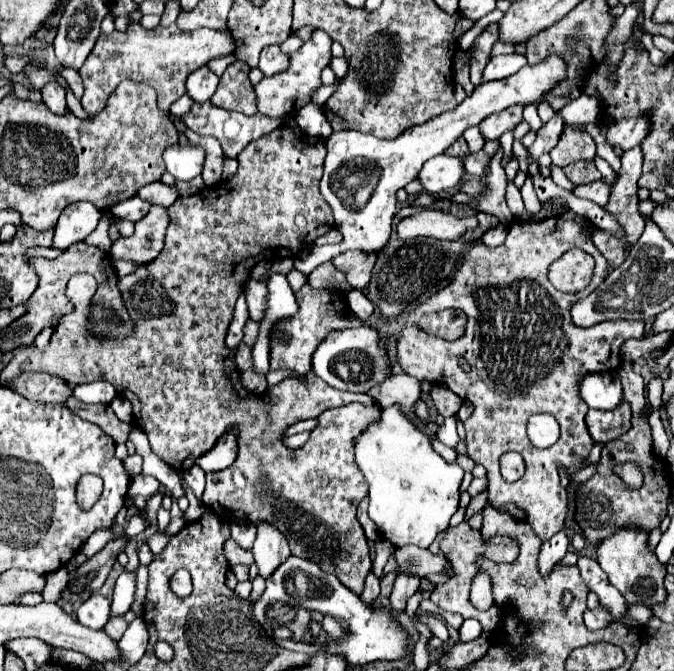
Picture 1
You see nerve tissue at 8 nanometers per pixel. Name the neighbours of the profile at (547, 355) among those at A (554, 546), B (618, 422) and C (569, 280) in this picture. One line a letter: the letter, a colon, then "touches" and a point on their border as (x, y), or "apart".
A: touches (553, 535)
B: touches (587, 427)
C: touches (562, 256)

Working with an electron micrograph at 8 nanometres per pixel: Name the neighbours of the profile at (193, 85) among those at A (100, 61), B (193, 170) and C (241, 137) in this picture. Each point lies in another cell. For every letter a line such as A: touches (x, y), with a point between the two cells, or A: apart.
A: touches (189, 74)
B: apart
C: touches (201, 103)

